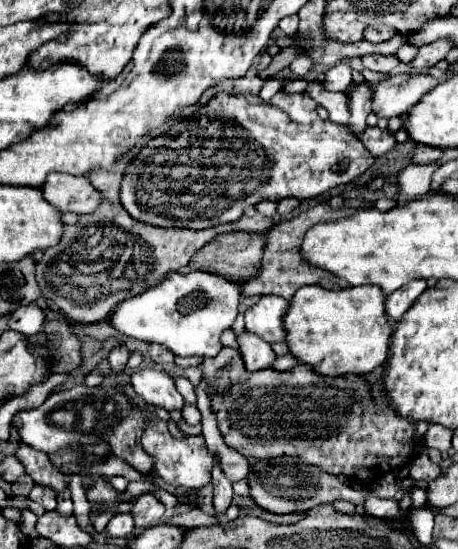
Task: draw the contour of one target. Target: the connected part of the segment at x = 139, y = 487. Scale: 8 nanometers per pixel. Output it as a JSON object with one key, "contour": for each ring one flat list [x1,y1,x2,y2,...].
{"contour":[[130,482,125,490,124,494,122,494,122,500,124,502,129,501,132,497,138,496,144,492,152,491,156,488,154,483,148,482]]}

